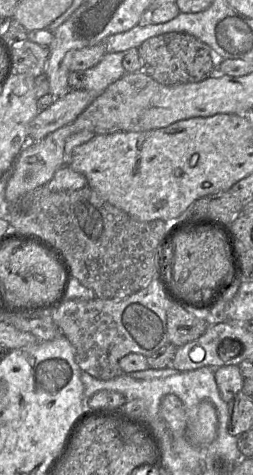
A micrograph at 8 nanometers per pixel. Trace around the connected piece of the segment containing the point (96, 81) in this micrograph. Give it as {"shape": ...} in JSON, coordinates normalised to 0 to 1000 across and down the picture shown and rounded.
{"shape":[[[423,109],[399,128],[332,149],[328,187],[407,194],[439,175],[474,166],[494,154],[482,137],[490,109]]]}

